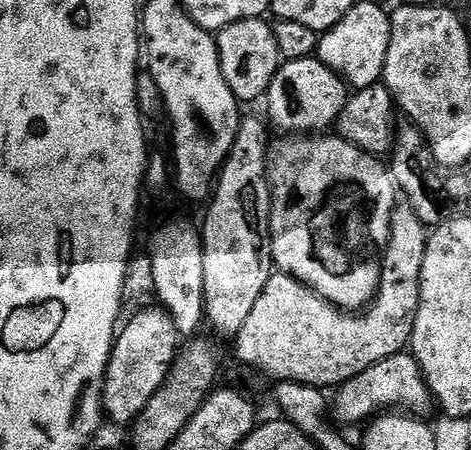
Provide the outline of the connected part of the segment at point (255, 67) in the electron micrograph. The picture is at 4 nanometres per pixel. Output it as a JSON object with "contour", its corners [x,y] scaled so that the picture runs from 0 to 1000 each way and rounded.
{"contour":[[[537,38],[524,47],[503,47],[484,60],[461,67],[463,129],[476,158],[476,176],[507,227],[563,218],[573,187],[590,164],[594,129],[586,104],[586,78],[575,49]]]}

